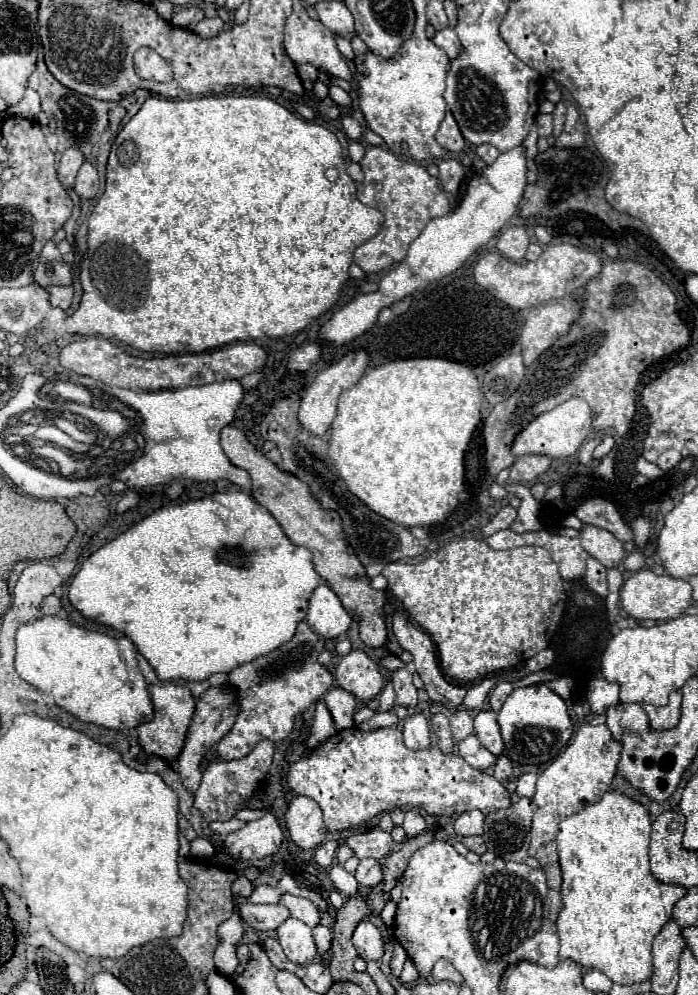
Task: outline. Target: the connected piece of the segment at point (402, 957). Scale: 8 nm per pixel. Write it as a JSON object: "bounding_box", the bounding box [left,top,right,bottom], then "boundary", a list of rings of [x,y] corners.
{"bounding_box":[390,942,406,976],"boundary":[[[396,942],[394,944],[394,954],[392,954],[392,962],[390,962],[390,968],[392,968],[392,974],[394,976],[400,976],[400,972],[402,972],[402,966],[404,966],[404,962],[406,962],[406,950]]]}

